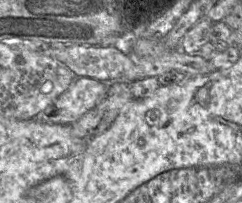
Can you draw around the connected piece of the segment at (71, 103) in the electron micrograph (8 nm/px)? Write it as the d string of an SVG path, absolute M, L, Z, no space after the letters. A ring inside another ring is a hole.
M89 77L77 78L34 120L47 124L70 125L95 108L106 96L108 84Z

